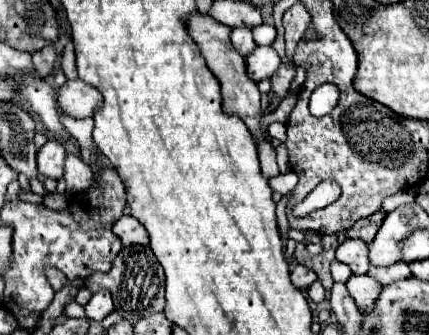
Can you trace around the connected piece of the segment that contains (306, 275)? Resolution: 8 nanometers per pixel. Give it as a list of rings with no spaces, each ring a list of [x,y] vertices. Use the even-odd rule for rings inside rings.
[[[297,265],[293,271],[291,271],[291,283],[297,287],[297,289],[301,289],[301,291],[305,291],[311,283],[315,283],[317,281],[317,275],[311,271],[311,269],[307,269],[307,267],[303,267],[303,265]]]

